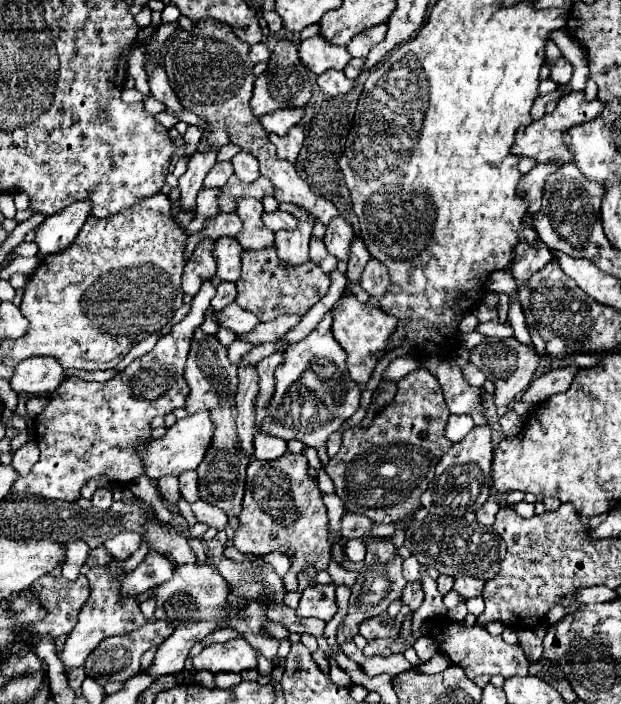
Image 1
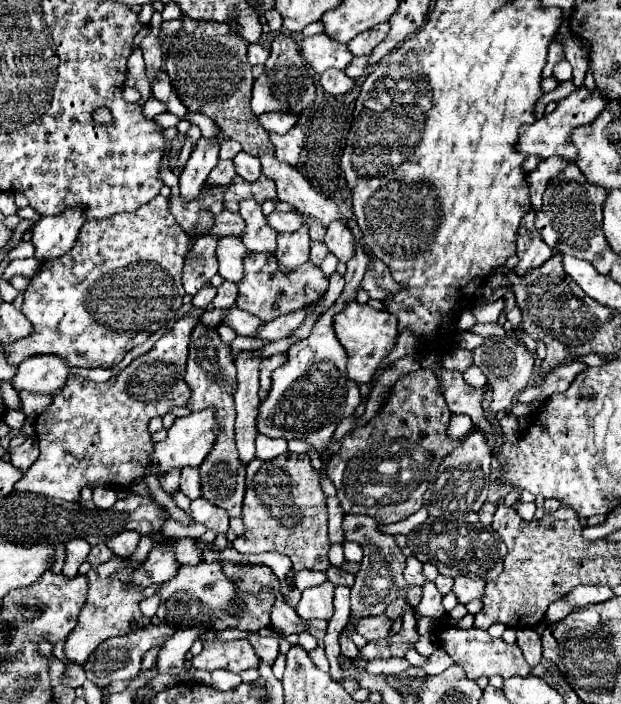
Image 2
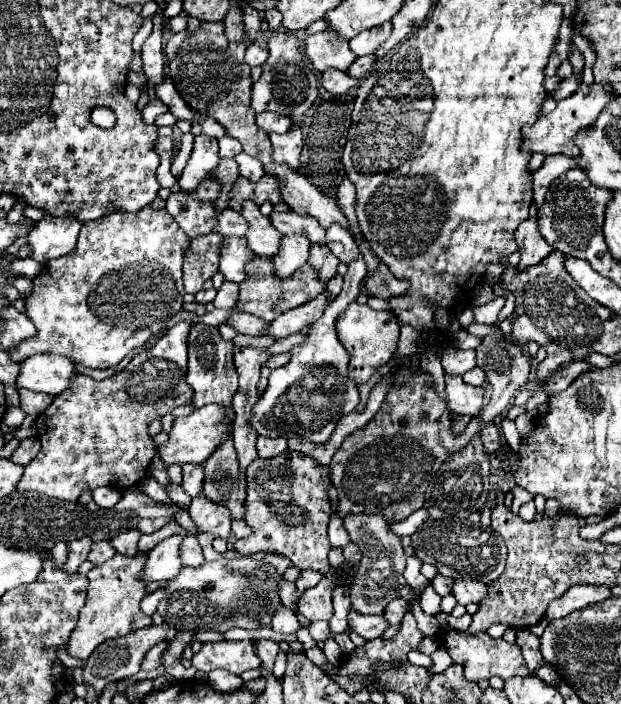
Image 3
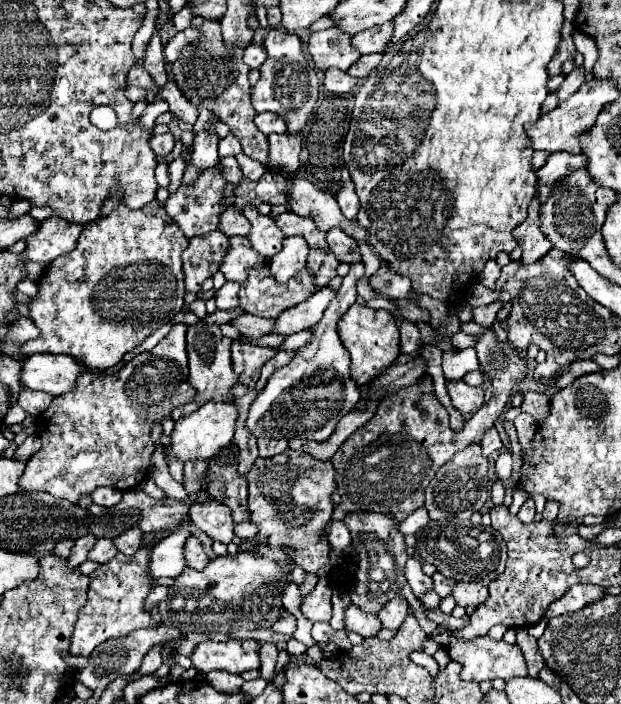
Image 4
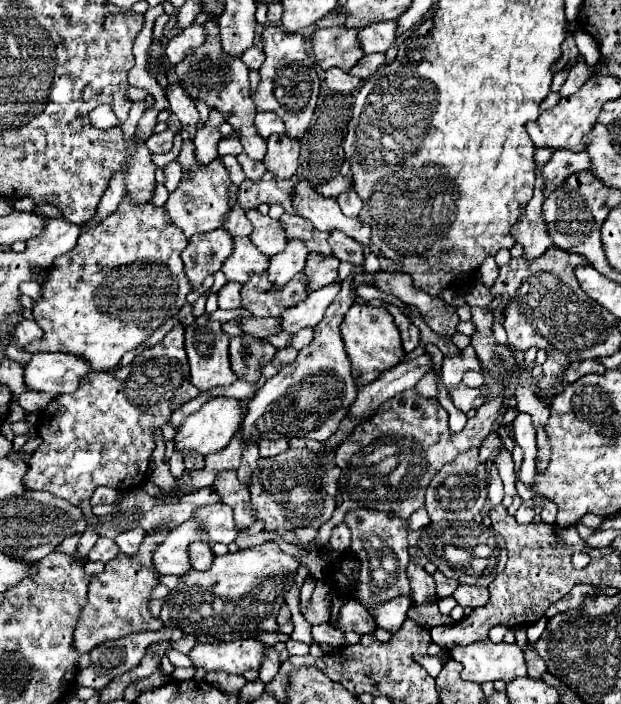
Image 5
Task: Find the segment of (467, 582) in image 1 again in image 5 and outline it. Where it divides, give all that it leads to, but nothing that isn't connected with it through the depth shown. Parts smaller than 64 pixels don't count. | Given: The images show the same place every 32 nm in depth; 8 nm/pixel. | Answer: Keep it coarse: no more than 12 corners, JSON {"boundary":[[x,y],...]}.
{"boundary":[[460,586],[452,594],[462,608],[488,604],[488,588]]}

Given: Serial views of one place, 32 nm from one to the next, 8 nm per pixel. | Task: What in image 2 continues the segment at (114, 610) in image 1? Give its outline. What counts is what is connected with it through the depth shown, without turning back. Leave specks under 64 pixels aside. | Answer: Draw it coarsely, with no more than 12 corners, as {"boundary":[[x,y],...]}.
{"boundary":[[130,558],[90,568],[88,598],[64,654],[84,660],[152,620]]}

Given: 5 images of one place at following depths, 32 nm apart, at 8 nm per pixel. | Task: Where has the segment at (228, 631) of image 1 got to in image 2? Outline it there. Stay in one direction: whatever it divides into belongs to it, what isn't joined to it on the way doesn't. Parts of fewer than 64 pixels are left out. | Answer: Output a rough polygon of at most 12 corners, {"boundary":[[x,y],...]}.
{"boundary":[[235,628],[217,632],[222,641],[247,639],[248,632]]}

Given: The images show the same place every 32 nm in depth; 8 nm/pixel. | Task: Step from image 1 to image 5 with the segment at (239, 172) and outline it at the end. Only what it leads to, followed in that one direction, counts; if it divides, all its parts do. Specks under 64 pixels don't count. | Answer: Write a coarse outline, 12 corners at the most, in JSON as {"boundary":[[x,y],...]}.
{"boundary":[[238,156],[246,178],[260,180],[266,172],[262,162]]}

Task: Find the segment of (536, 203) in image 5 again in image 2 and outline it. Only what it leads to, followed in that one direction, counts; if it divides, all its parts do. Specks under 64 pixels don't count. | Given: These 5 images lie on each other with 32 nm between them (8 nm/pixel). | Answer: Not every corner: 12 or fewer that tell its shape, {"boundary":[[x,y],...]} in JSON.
{"boundary":[[530,210],[518,230],[520,262],[514,272],[524,274],[552,256],[534,226]]}

